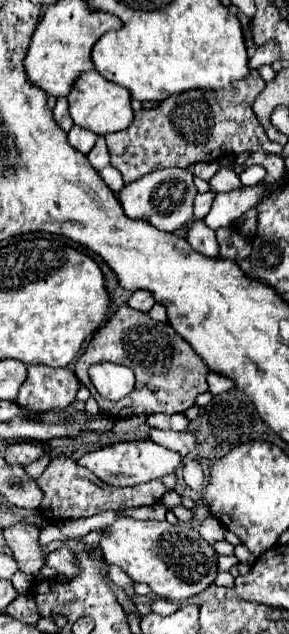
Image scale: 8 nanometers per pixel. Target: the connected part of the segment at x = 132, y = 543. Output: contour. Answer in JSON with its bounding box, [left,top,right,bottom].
[101,516,217,602]

